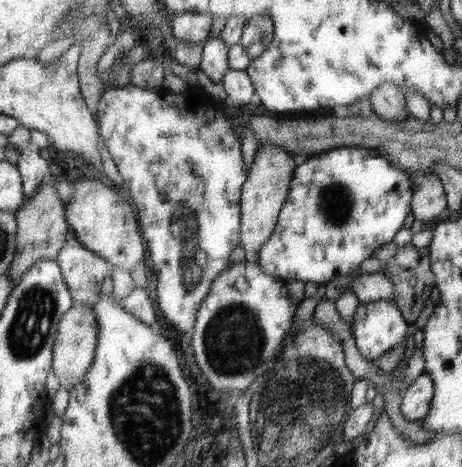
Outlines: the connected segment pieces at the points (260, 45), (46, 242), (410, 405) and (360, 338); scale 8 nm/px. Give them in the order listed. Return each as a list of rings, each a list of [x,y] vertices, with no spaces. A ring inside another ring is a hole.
[[[255,15],[248,19],[241,44],[253,60],[261,61],[265,50],[273,43],[274,32],[273,17]]]
[[[51,175],[48,181],[41,185],[41,188],[34,196],[25,202],[25,205],[16,212],[18,222],[17,250],[11,268],[8,270],[9,277],[13,279],[15,286],[21,284],[25,273],[41,260],[57,259],[61,249],[66,245],[68,234],[72,230],[69,225],[67,204],[61,200],[57,188],[55,188],[56,177]]]
[[[429,373],[417,377],[402,396],[400,411],[405,420],[421,422],[428,417],[435,394],[436,387]]]
[[[359,300],[351,331],[357,347],[370,361],[403,346],[409,336],[410,322],[394,301],[363,302]]]

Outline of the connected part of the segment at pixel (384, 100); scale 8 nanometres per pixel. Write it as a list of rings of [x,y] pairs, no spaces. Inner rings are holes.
[[[393,81],[381,85],[381,88],[373,92],[369,101],[372,112],[381,118],[403,121],[410,116],[409,112],[405,110],[405,107],[408,107],[406,94],[399,85],[393,84]]]

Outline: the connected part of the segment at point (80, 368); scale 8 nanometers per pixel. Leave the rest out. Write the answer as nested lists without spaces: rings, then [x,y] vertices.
[[[74,304],[69,312],[65,313],[55,333],[55,345],[53,345],[54,359],[52,369],[58,377],[60,387],[71,391],[79,382],[85,380],[93,366],[97,352],[97,341],[100,340],[100,323],[94,307],[83,304]]]

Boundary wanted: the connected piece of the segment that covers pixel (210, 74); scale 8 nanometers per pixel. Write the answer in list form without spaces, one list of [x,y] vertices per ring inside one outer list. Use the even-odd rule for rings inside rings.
[[[219,34],[204,42],[204,54],[199,66],[206,76],[213,82],[222,82],[229,65],[230,47]]]

